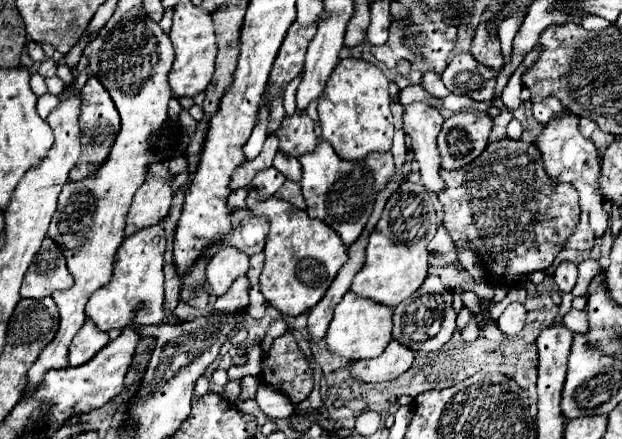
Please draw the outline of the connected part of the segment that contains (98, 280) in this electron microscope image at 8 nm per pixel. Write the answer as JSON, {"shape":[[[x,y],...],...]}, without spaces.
{"shape":[[[147,18],[143,28],[119,28],[117,34],[119,32],[125,36],[115,36],[105,26],[83,52],[91,60],[91,74],[111,94],[111,100],[121,116],[121,130],[97,174],[77,182],[67,180],[63,184],[63,192],[59,194],[59,204],[49,224],[49,238],[55,240],[55,244],[63,250],[67,268],[75,278],[75,286],[53,294],[53,300],[61,312],[59,332],[29,370],[29,386],[25,396],[37,388],[47,370],[65,368],[65,364],[69,364],[69,344],[85,322],[85,304],[95,290],[111,280],[113,258],[125,238],[123,230],[129,204],[149,172],[151,136],[157,134],[169,118],[167,106],[173,96],[167,82],[167,74],[173,64],[173,44],[169,36]]]}

